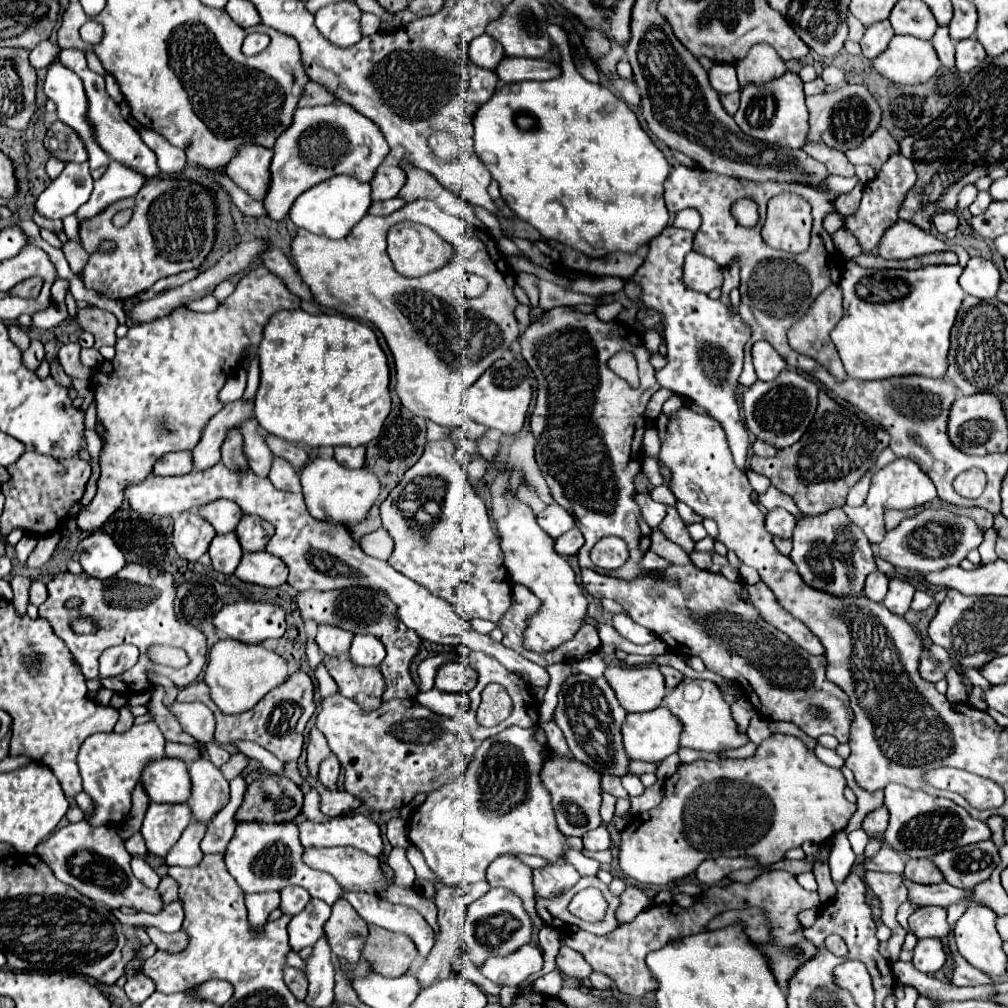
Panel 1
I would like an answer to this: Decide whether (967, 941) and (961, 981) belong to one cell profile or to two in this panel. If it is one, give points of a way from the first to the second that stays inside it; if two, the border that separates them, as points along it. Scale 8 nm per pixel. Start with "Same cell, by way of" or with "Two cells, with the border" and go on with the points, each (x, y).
Two cells, with the border (954, 930), (957, 948), (962, 957), (970, 965), (973, 965), (982, 973), (986, 973), (987, 976), (994, 979)

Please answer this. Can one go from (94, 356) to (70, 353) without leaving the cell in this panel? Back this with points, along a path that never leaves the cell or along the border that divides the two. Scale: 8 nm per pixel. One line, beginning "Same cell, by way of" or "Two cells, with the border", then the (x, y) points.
Two cells, with the border (81, 347), (80, 359), (83, 365), (93, 368)

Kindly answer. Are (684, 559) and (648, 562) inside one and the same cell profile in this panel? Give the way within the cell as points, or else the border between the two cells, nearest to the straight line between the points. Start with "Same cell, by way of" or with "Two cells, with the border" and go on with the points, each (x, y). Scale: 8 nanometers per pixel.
Two cells, with the border (649, 550), (653, 551), (653, 553), (657, 553), (659, 557), (663, 557), (663, 559), (666, 559), (671, 564)

